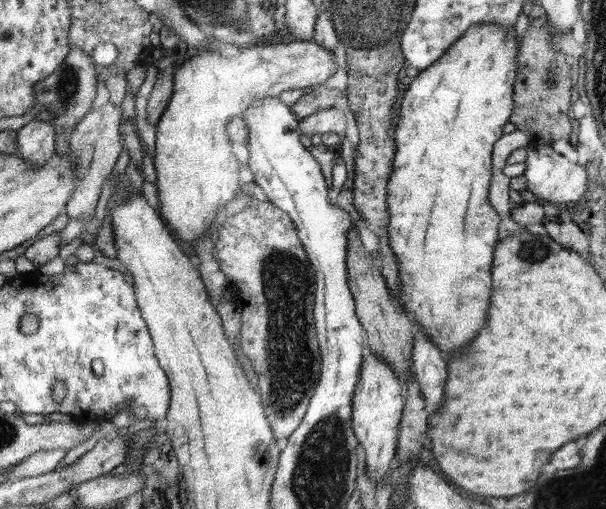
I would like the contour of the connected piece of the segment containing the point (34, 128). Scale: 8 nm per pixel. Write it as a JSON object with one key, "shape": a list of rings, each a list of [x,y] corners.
{"shape":[[[33,119],[21,129],[17,130],[16,144],[17,154],[22,155],[27,159],[29,166],[44,166],[56,153],[56,144],[54,139],[56,138],[56,126],[52,122],[40,121]]]}

